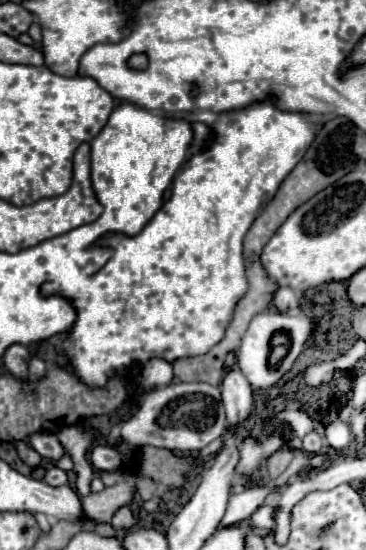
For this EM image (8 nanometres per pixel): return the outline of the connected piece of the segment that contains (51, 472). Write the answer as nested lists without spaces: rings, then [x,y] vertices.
[[[50,467],[50,469],[46,471],[46,475],[44,475],[44,481],[46,481],[50,487],[62,487],[62,485],[68,483],[68,477],[66,477],[66,473],[64,473],[62,469]]]

